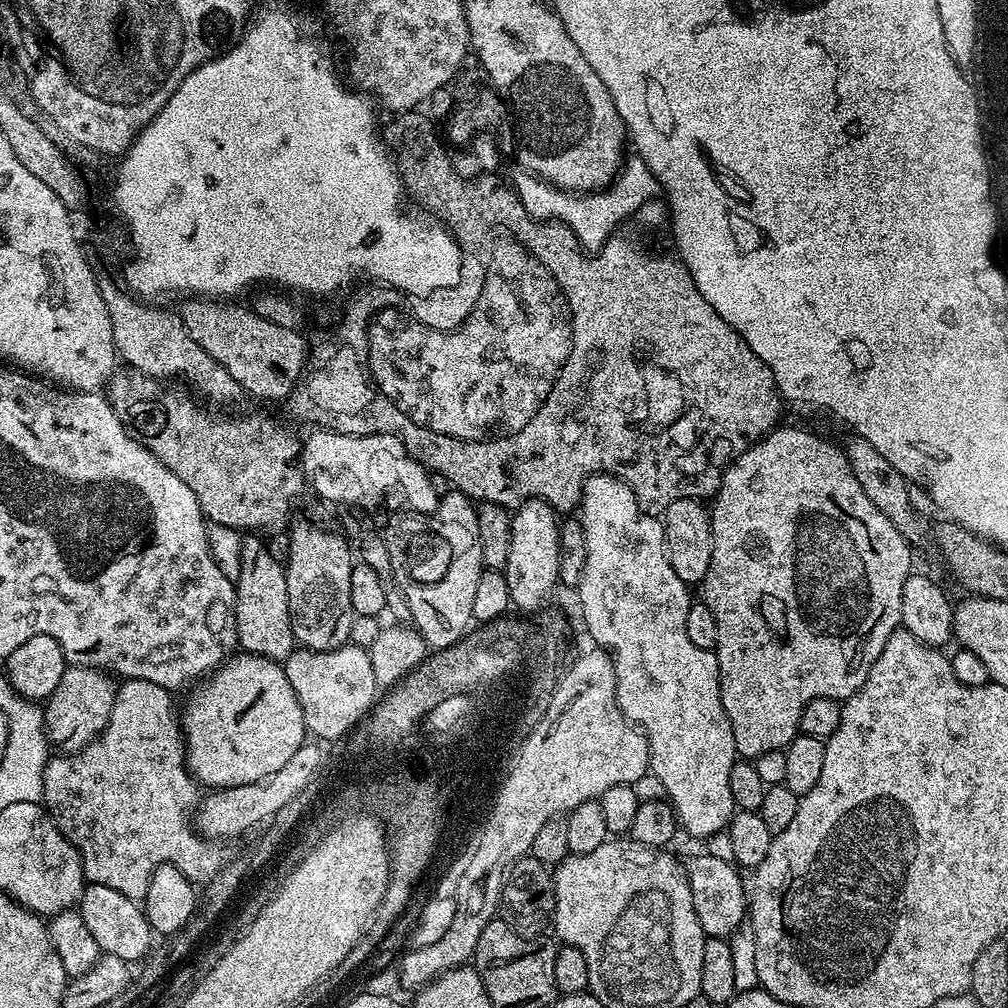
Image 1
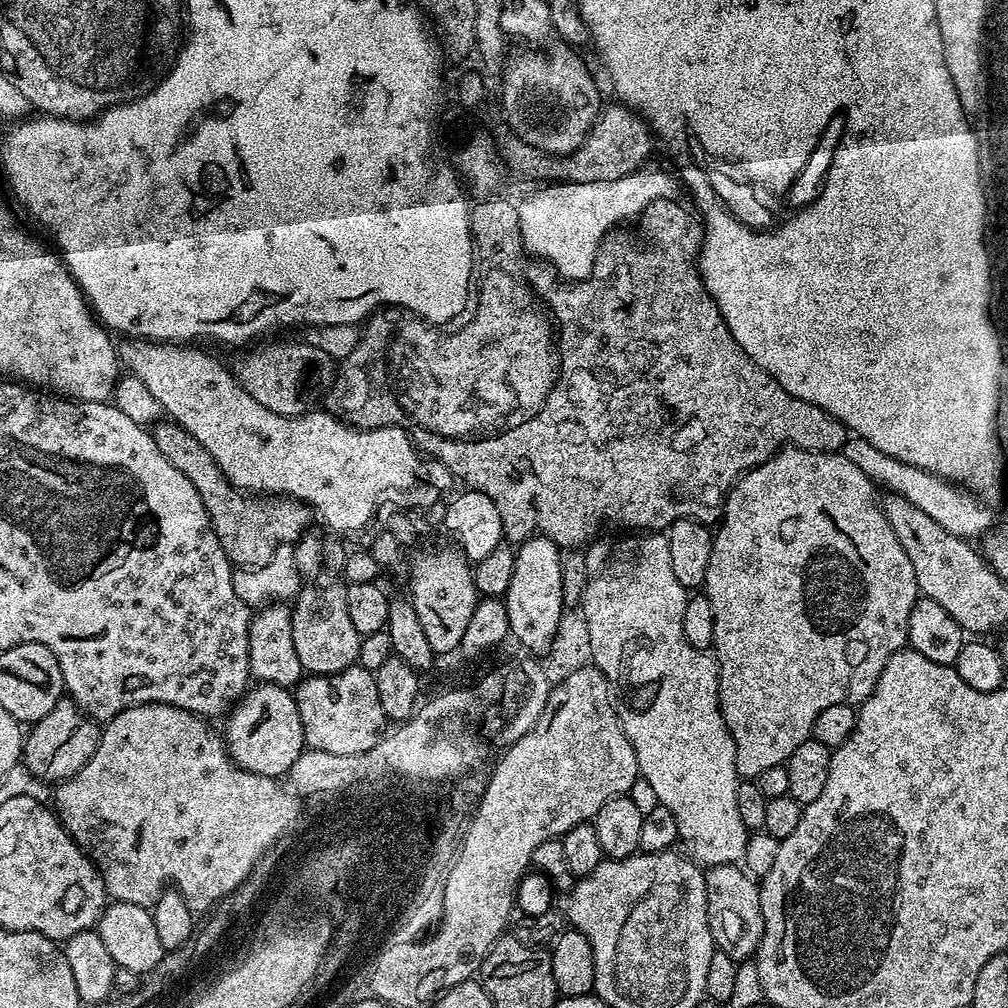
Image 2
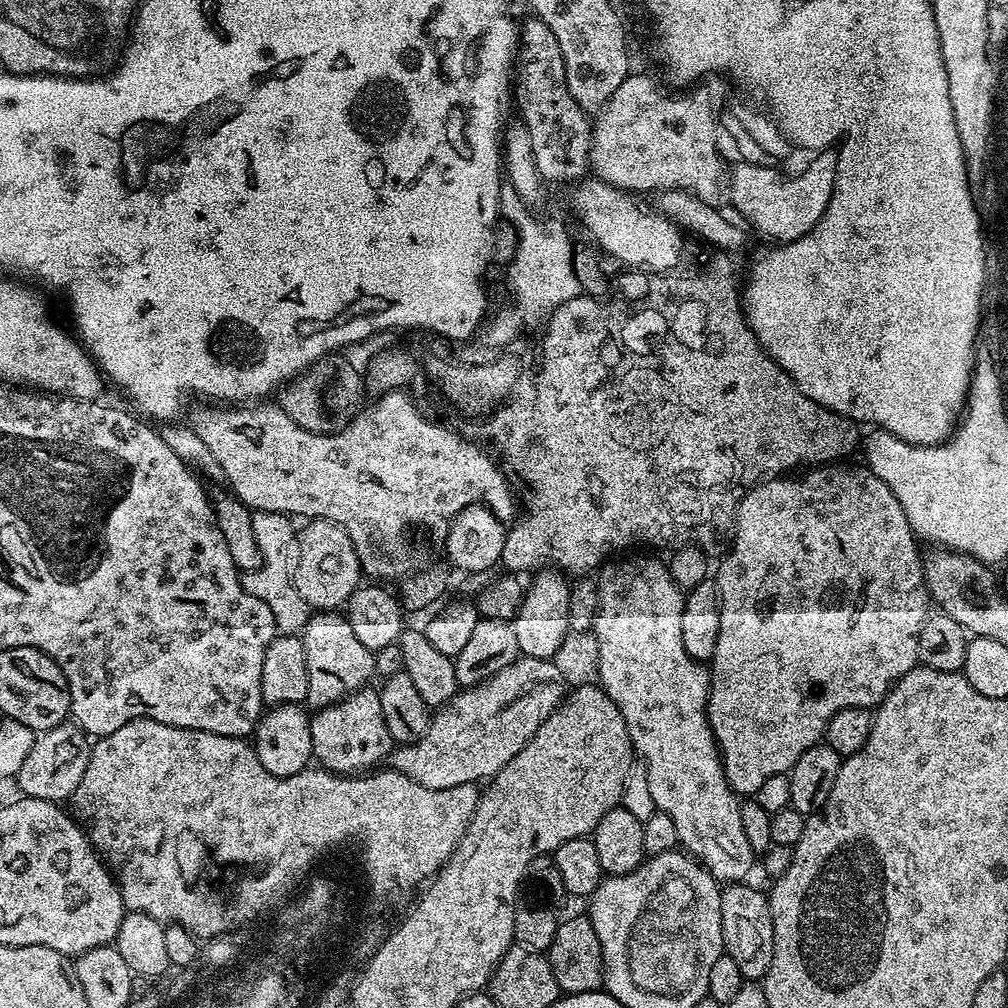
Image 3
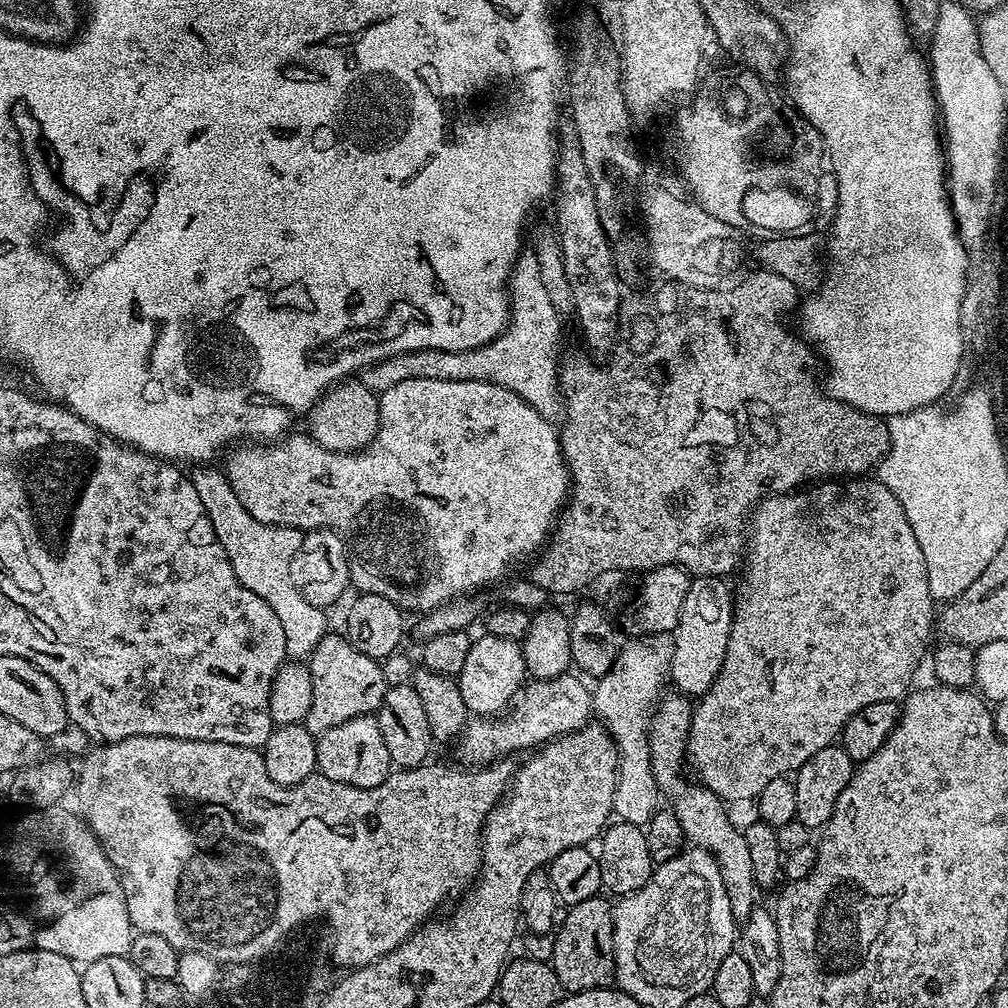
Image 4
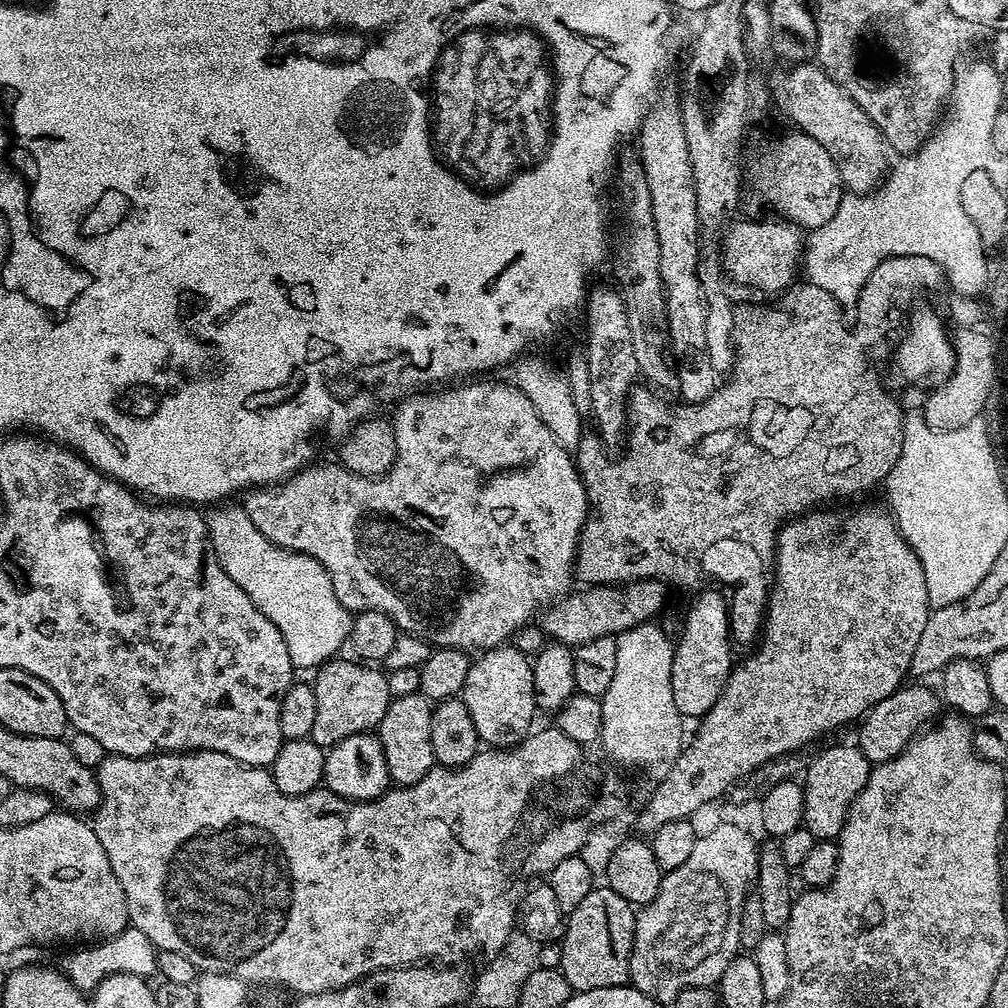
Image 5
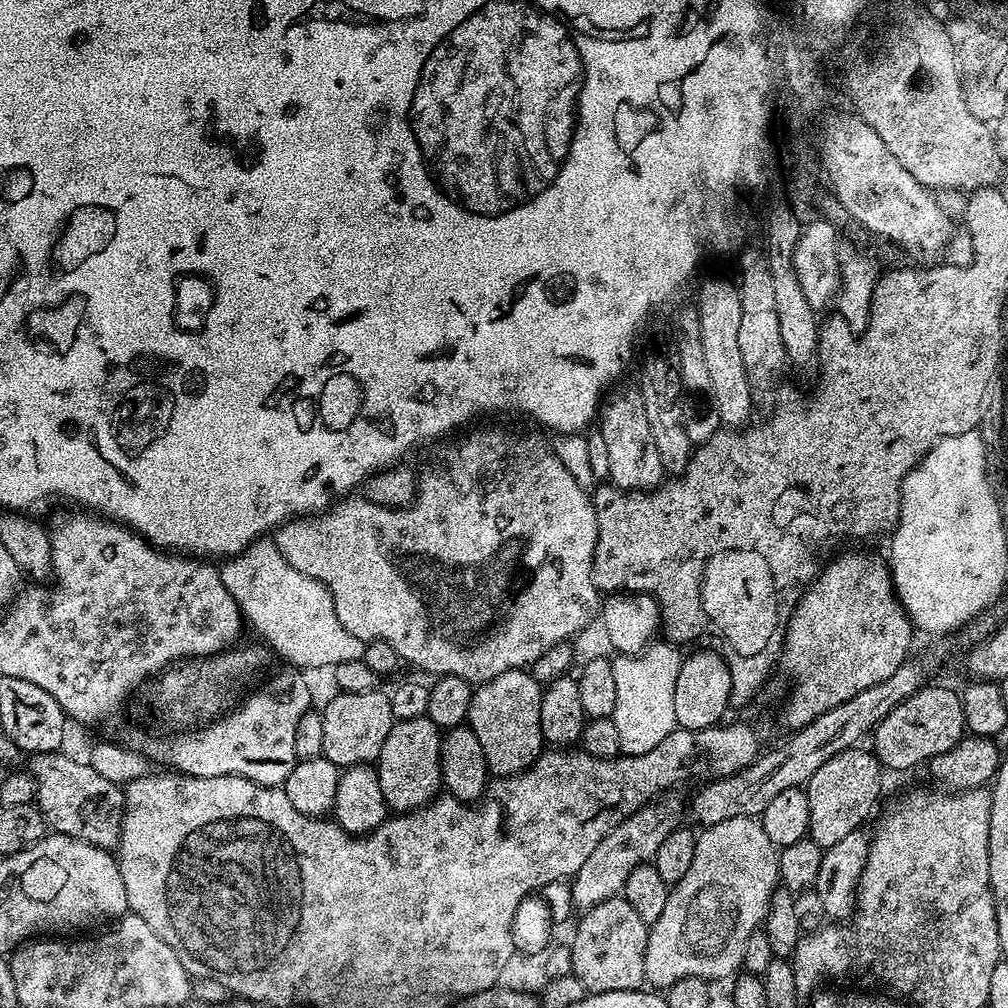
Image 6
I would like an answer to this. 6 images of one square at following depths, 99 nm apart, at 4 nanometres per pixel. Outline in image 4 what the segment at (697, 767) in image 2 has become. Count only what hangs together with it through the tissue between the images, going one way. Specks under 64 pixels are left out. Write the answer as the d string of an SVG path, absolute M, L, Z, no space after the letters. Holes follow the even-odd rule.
M683 694L665 695L652 714L652 724L648 727L648 745L652 751L652 773L656 787L663 799L670 803L670 811L682 822L684 839L689 845L704 848L718 862L726 894L730 894L730 910L737 922L742 922L758 906L758 889L754 878L754 866L746 850L746 838L739 827L732 825L728 817L725 801L715 796L710 789L699 782L687 780L680 773L680 763L685 763L688 750L688 731L692 725L693 705Z

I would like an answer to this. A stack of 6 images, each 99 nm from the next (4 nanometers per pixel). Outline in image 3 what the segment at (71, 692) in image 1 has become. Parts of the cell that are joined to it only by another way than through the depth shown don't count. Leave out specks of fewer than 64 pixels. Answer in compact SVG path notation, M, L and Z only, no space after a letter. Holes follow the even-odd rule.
M65 722L50 730L39 733L30 746L30 754L26 754L26 762L14 777L23 795L30 798L42 798L53 802L71 801L74 790L78 790L78 782L82 782L82 774L86 774L88 759L92 753L92 744L88 733L80 729L75 722Z

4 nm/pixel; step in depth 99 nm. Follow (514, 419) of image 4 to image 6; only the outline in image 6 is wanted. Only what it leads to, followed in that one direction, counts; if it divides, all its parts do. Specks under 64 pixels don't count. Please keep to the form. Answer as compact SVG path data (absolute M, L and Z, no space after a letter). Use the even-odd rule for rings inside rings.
M500 428L467 432L463 433L465 436L461 440L442 445L429 458L428 465L419 469L416 498L410 506L388 508L384 504L376 504L367 495L348 494L323 512L298 516L281 524L275 529L274 543L278 546L278 554L282 554L294 570L302 570L302 574L326 585L334 602L334 614L338 614L338 622L342 622L354 638L365 642L385 640L403 663L405 660L429 672L429 677L457 676L479 686L508 668L527 669L556 644L571 641L571 636L578 635L592 619L597 619L602 607L602 593L594 586L592 577L594 546L598 542L596 508L592 504L592 496L578 486L574 474L562 466L555 447L532 432L503 432Z

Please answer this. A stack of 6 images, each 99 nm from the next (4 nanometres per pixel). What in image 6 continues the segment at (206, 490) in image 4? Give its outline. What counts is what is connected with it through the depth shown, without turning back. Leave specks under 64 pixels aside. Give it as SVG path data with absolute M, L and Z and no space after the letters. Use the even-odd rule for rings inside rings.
M261 538L248 545L237 556L225 559L219 565L220 577L230 590L230 594L240 606L241 615L245 621L256 630L260 636L265 636L267 647L273 653L285 656L289 665L300 670L308 668L328 668L364 658L365 641L354 638L342 622L338 622L338 614L334 614L334 602L330 598L328 588L322 582L302 574L302 570L294 570L282 554L278 554L278 546L271 539Z

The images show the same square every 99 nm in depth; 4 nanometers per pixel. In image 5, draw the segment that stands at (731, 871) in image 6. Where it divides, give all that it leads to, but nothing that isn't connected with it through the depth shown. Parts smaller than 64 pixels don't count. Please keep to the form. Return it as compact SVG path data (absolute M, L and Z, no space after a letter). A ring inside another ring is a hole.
M720 824L708 833L697 835L694 850L678 870L663 873L658 894L636 913L636 929L632 939L630 970L631 987L654 998L662 1006L672 1001L687 988L710 988L719 985L722 970L741 951L740 923L744 897L756 882L758 844L744 828L736 824Z

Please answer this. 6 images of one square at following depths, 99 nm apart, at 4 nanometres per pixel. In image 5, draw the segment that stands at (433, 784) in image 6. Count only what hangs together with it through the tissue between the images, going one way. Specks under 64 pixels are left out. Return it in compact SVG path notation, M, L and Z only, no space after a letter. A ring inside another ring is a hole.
M419 692L398 696L388 701L388 709L378 729L380 745L386 754L386 770L393 785L418 782L436 764L430 746L430 718L433 705Z

